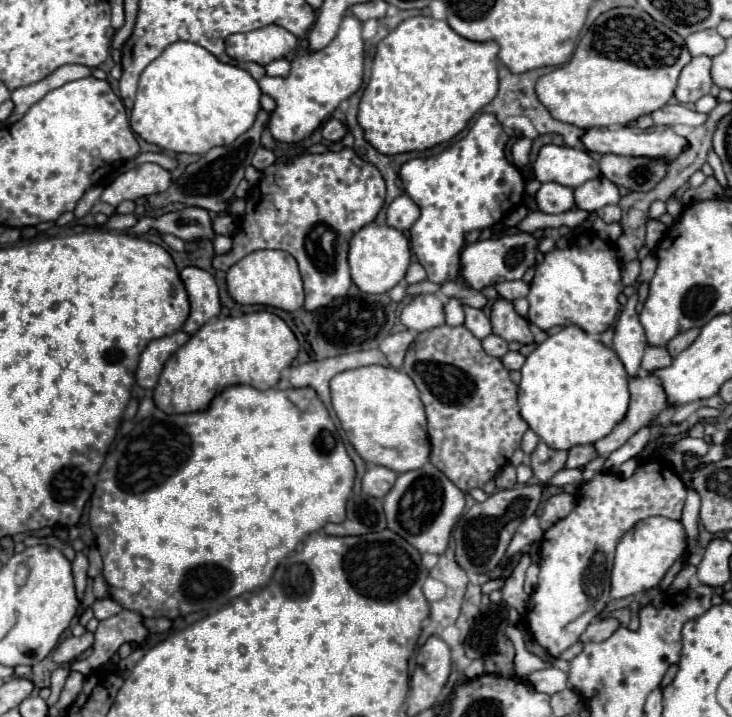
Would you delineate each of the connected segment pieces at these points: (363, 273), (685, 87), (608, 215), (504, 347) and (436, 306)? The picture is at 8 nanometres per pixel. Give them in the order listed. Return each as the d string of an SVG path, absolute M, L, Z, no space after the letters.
M368 224L360 232L352 236L350 242L350 252L348 252L348 262L352 270L352 280L354 284L368 294L384 294L390 288L394 288L406 274L410 266L412 254L410 254L410 244L404 232L392 228L392 226L376 226Z
M708 56L692 58L690 64L686 64L680 72L674 96L680 102L688 104L688 102L696 102L704 94L708 94L712 88L710 66L712 66L712 58L708 58Z
M604 206L604 208L600 208L596 214L598 214L606 224L612 224L612 222L618 222L618 220L620 220L622 210L620 210L620 206Z
M490 334L490 336L486 336L486 338L482 340L482 348L484 348L486 354L496 356L496 358L502 358L502 356L508 352L508 342L502 340L502 338L496 336L496 334Z
M422 294L412 298L400 312L400 322L414 332L424 332L446 322L444 304L436 294Z

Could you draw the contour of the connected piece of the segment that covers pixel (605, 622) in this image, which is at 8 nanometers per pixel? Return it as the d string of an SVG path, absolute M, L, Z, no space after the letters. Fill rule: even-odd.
M598 618L594 620L580 636L580 642L602 642L606 640L614 630L618 628L618 620L616 618Z

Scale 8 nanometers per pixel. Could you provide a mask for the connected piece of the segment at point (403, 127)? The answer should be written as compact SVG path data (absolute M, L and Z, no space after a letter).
M412 16L412 18L406 18L402 24L398 24L380 44L378 44L378 50L376 50L376 56L374 56L374 62L372 62L372 74L370 74L370 82L362 94L362 100L360 100L360 112L358 112L358 122L360 126L364 128L364 136L366 140L382 154L388 154L388 156L394 156L394 154L402 154L402 152L422 152L426 148L432 148L440 142L448 142L450 138L454 138L460 130L466 128L468 120L478 112L482 110L498 92L498 44L494 40L488 40L488 42L474 42L474 40L468 40L468 38L462 38L458 36L446 20L436 20L436 18L430 18L430 16Z

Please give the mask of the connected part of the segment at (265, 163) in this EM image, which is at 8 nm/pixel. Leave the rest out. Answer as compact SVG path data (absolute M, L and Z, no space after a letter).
M258 148L254 158L252 158L252 166L258 168L258 170L264 170L264 168L272 166L274 162L276 162L276 156L270 150L266 150L266 148Z

